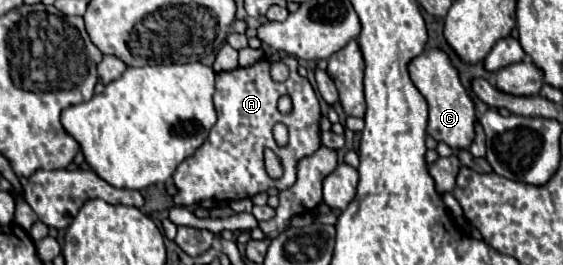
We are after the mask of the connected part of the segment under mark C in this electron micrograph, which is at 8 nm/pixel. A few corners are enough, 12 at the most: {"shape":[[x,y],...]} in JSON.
{"shape":[[450,57],[408,63],[428,101],[428,135],[468,149],[476,111]]}

